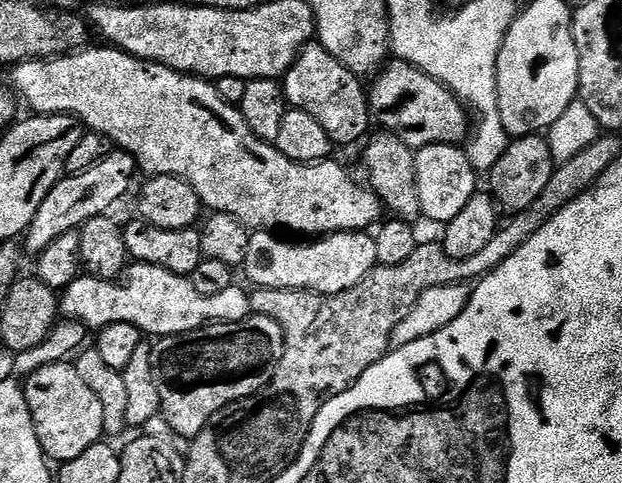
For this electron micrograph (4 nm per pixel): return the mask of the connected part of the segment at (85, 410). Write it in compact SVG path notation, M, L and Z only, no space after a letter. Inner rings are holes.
M72 362L48 363L28 372L26 379L29 380L23 383L25 400L37 427L39 445L50 460L74 459L92 443L102 442L105 435L103 404L100 403L99 397L95 397L87 381L79 377Z

